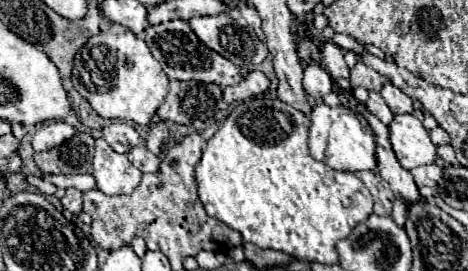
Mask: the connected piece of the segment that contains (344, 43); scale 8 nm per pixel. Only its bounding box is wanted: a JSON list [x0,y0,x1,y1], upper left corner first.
[332,33,364,53]

